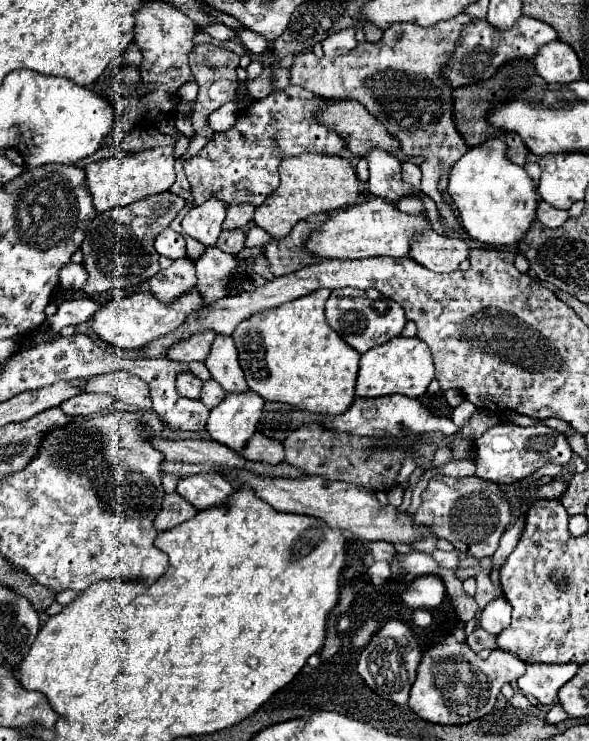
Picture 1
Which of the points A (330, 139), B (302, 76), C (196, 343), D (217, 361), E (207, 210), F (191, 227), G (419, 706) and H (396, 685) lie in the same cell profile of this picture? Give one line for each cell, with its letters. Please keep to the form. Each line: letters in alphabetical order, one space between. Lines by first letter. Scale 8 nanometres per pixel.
A
B
C
D
E F
G
H

